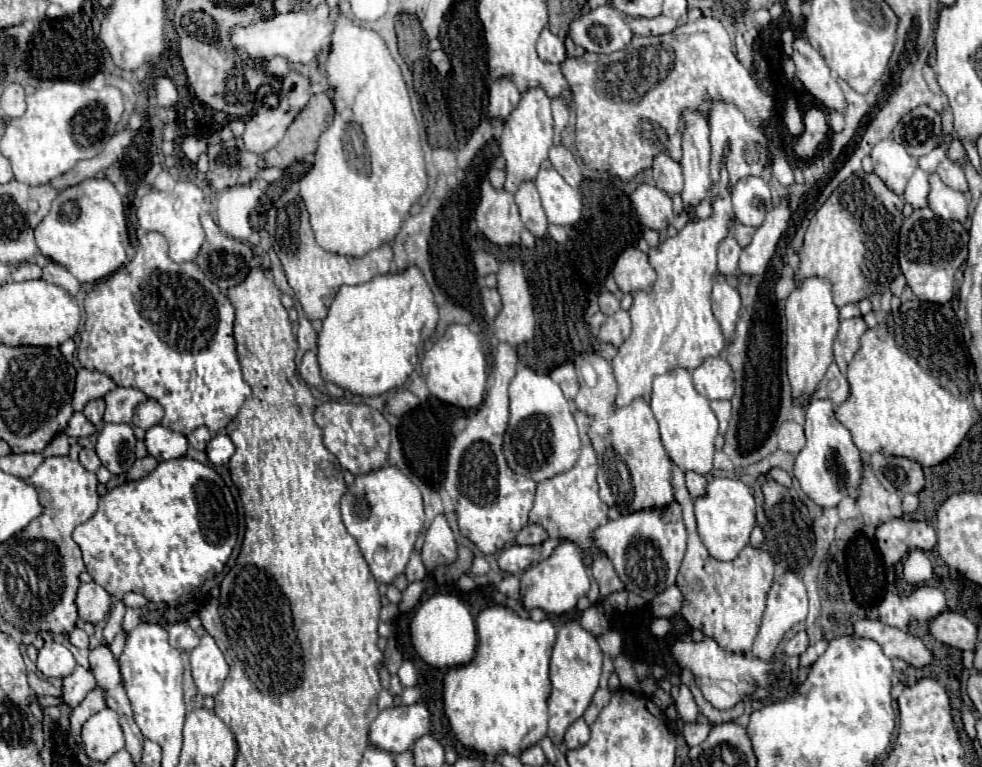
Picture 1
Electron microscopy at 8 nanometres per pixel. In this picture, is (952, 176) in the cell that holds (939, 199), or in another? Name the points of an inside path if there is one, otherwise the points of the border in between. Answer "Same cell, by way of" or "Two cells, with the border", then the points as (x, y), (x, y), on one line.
Two cells, with the border (935, 172), (944, 185), (968, 195)

